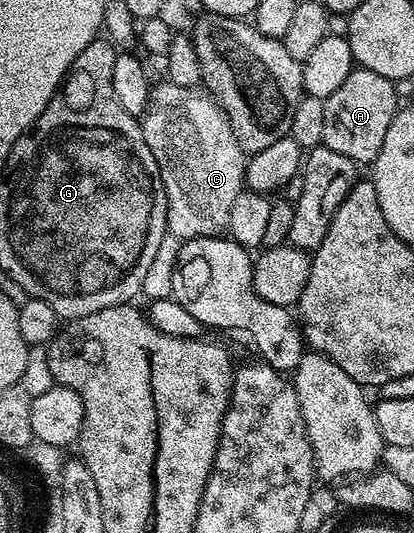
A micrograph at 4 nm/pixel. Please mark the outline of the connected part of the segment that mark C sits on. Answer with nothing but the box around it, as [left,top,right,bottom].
[141,82,248,241]

